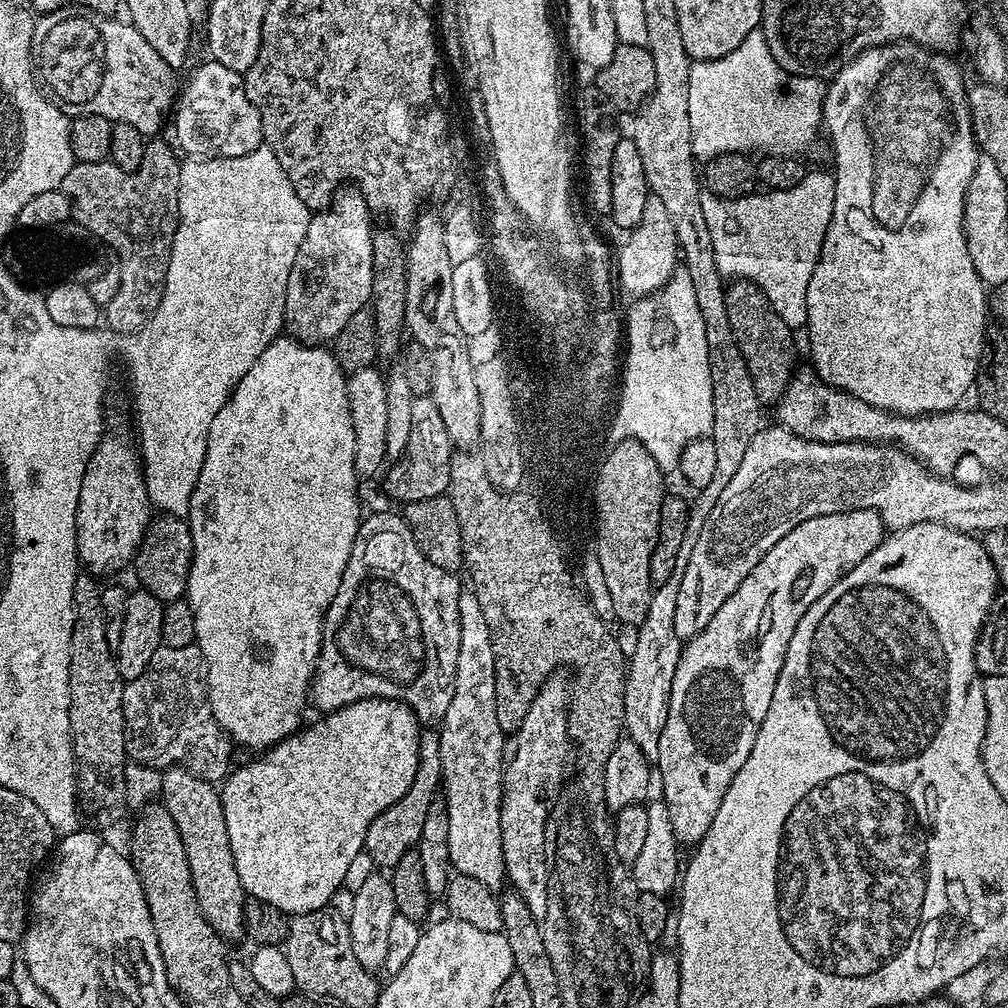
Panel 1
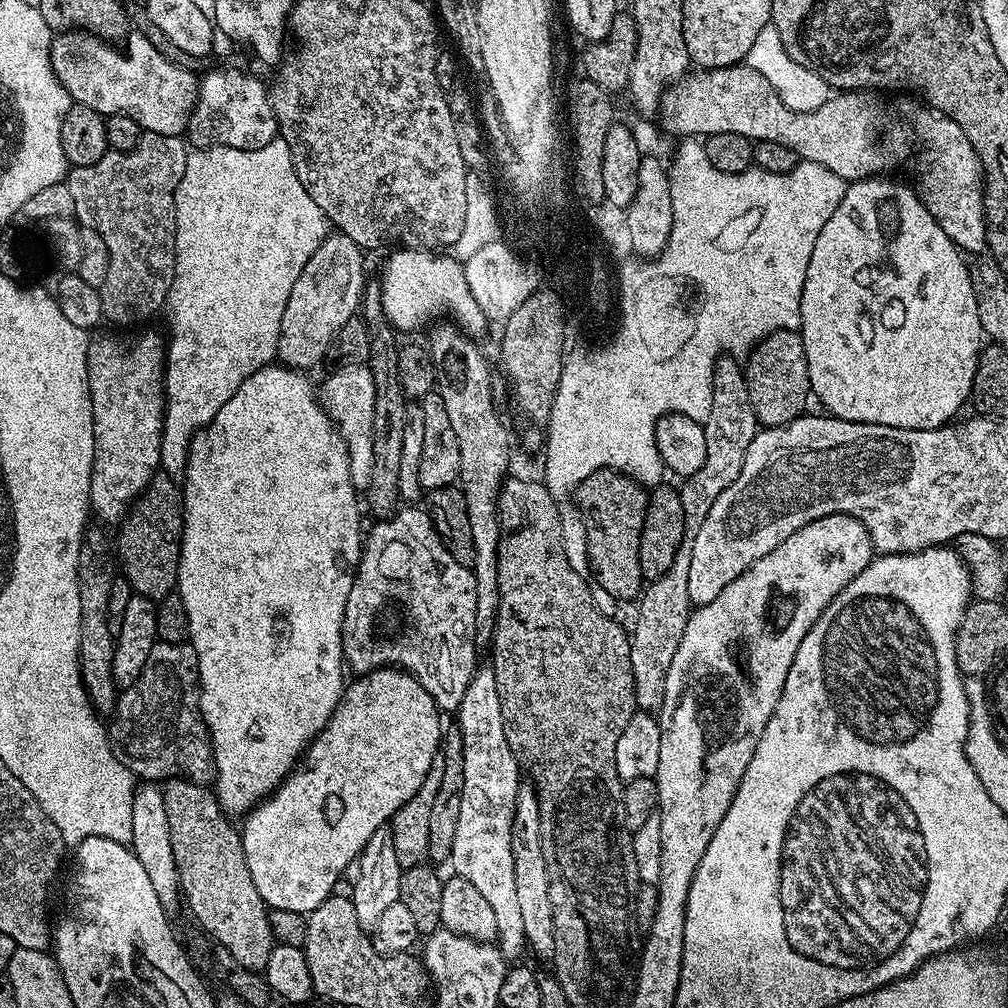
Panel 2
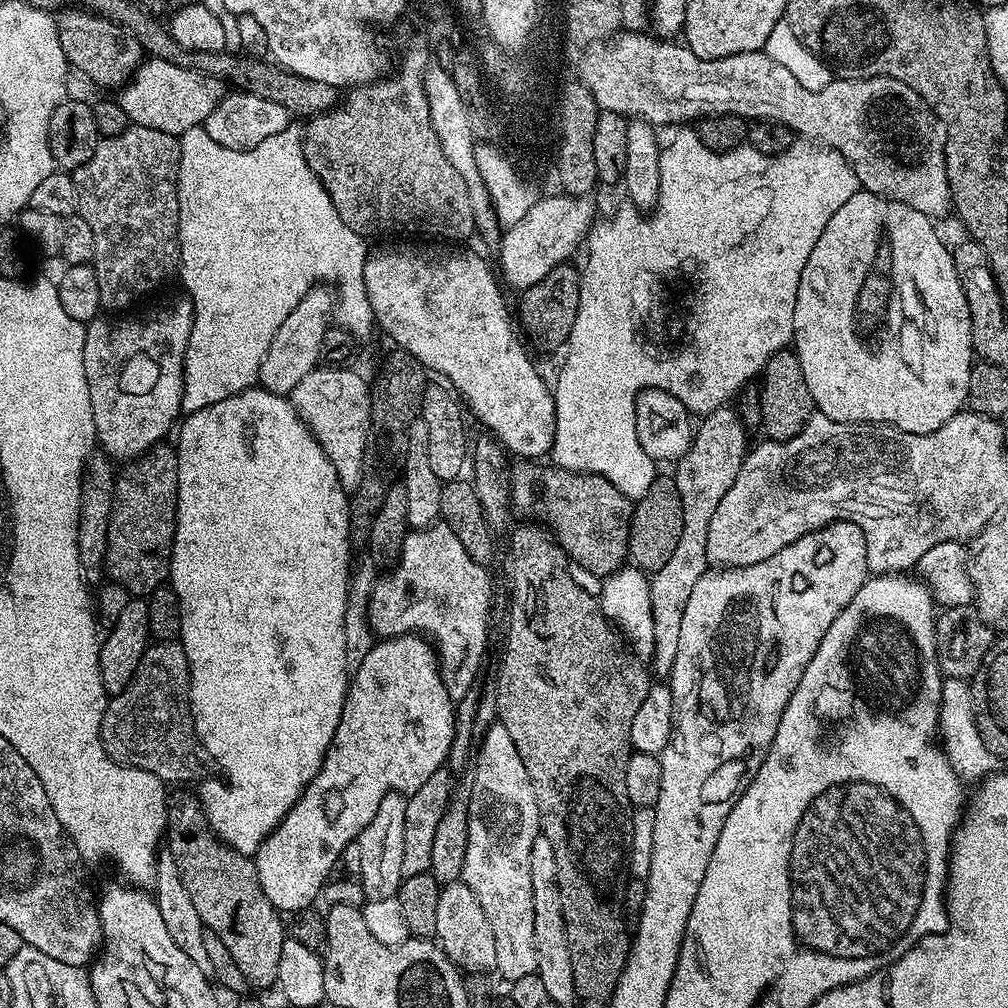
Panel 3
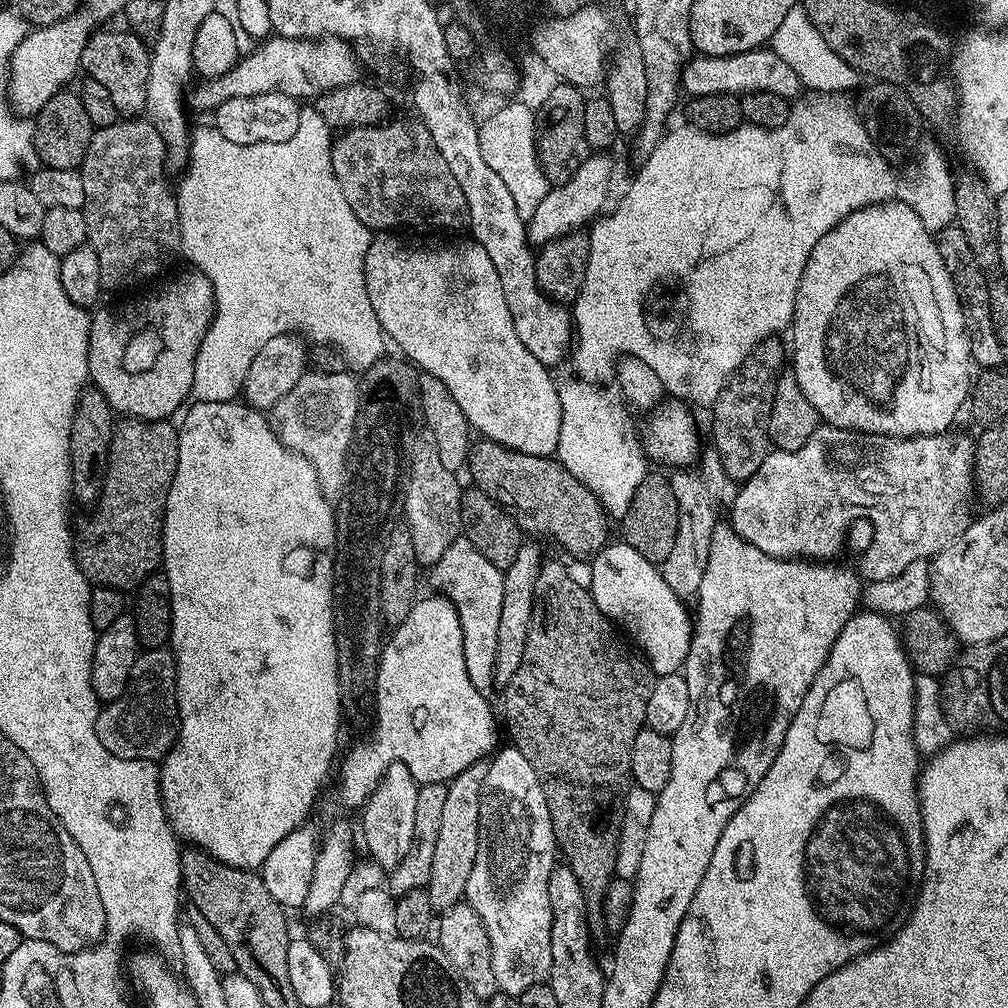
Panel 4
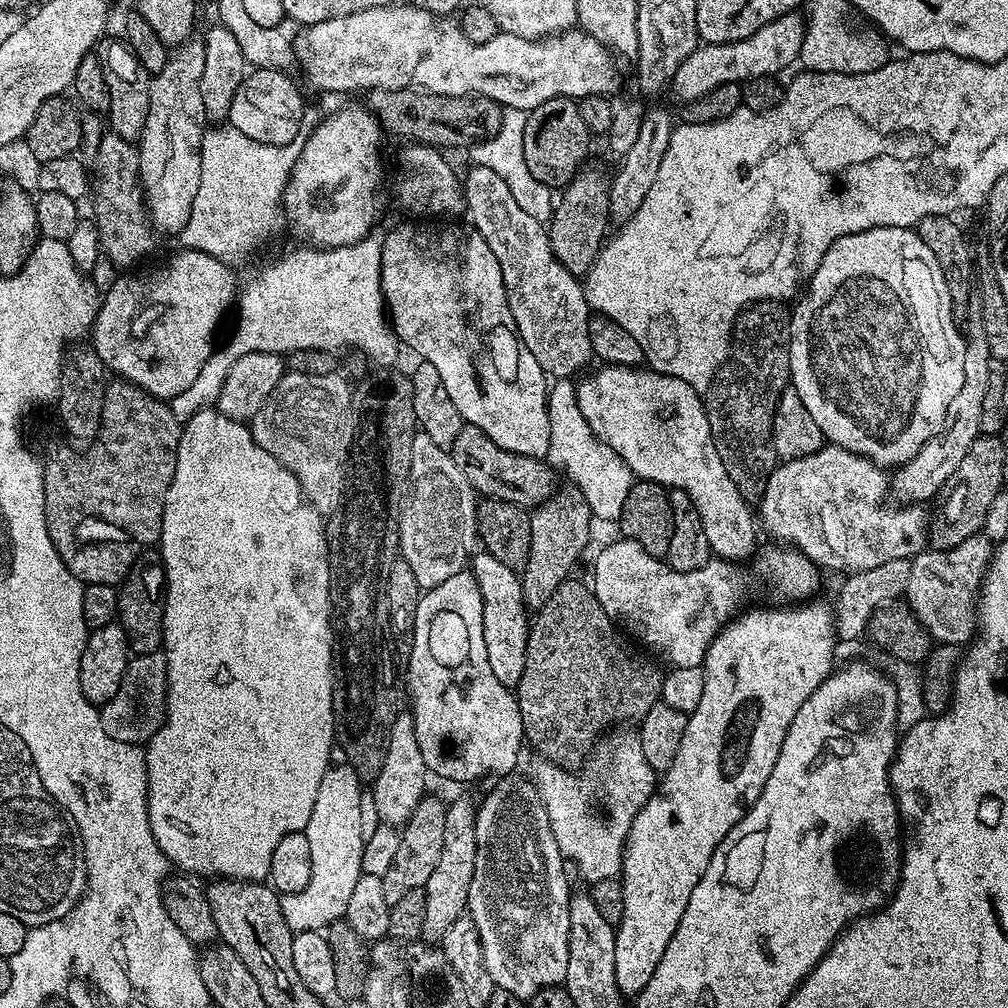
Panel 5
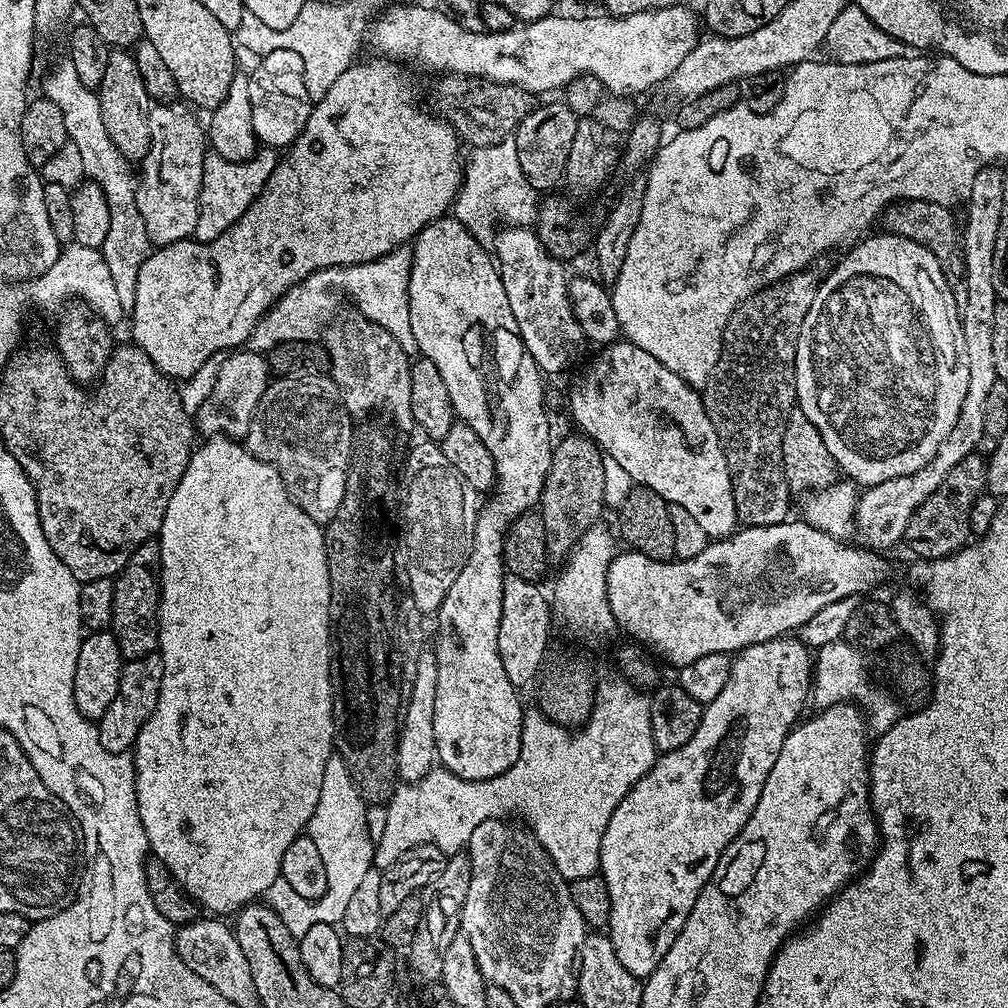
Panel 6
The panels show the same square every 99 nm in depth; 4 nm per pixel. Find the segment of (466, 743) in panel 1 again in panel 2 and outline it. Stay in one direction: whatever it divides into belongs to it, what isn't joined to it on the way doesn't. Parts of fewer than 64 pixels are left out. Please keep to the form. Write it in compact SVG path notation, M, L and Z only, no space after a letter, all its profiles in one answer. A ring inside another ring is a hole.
M490 666L477 667L466 686L466 694L454 713L454 720L461 730L463 773L461 814L455 831L451 871L466 878L477 890L482 890L486 902L494 910L498 926L496 940L505 961L516 962L526 952L528 939L522 930L522 913L518 893L514 890L514 850L512 827L518 790L522 783L522 765L506 742L502 726L502 706L494 670Z

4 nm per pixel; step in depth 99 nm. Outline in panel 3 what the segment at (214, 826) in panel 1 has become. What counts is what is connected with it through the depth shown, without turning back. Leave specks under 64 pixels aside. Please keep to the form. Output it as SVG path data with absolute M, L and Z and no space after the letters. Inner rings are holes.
M180 792L169 799L166 851L174 858L178 874L182 874L182 883L186 885L190 899L198 910L198 918L202 918L207 931L218 934L218 938L226 942L226 950L230 950L234 962L238 962L238 970L246 974L249 985L253 989L273 987L278 978L278 958L282 958L282 942L286 938L285 921L262 890L255 859L234 850L216 837L216 832L208 824L204 808L200 805L199 795L192 793L191 796L188 792Z

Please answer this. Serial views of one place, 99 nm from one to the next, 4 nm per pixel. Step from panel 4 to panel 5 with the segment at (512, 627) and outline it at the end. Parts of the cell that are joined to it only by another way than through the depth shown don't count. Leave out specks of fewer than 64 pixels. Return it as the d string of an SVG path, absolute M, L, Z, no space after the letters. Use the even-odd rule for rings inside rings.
M568 484L559 487L550 499L533 509L531 518L530 555L520 577L525 605L538 610L550 598L550 594L569 576L590 542L594 517L585 496Z

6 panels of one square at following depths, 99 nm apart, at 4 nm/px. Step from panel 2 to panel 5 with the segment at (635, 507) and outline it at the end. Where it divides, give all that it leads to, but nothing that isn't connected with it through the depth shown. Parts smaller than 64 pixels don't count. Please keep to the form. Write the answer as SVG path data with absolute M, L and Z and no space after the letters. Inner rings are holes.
M465 423L462 430L458 430L458 438L454 438L454 446L450 451L454 466L458 466L462 474L466 474L466 482L470 482L472 489L481 497L533 510L550 499L558 488L556 476L551 472L553 469L543 459L515 456L510 450L502 450L498 442L491 440L481 428L473 424Z

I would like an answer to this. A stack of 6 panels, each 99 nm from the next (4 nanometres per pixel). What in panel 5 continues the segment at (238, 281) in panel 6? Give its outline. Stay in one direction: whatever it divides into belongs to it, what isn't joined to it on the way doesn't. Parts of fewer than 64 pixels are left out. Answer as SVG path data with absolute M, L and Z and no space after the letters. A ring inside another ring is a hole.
M352 104L338 109L336 116L325 115L308 136L284 187L283 219L293 224L297 241L316 249L341 248L364 239L376 220L380 123L367 107ZM193 248L179 250L161 268L144 272L141 276L117 275L116 280L103 293L96 320L90 329L91 347L102 358L105 369L119 379L137 384L143 392L171 402L182 390L189 388L198 378L198 370L213 354L217 343L216 331L236 296L236 276L229 265L223 264L209 252Z

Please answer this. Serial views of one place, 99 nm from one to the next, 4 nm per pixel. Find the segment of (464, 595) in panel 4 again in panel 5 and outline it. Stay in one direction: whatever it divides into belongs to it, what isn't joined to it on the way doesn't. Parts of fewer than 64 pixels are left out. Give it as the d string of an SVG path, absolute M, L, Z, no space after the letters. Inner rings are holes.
M483 550L473 555L470 568L480 587L480 597L484 599L484 637L490 670L494 670L498 682L515 686L522 678L522 666L526 666L530 627L530 612L525 605L521 577L510 566L502 566L498 558Z

